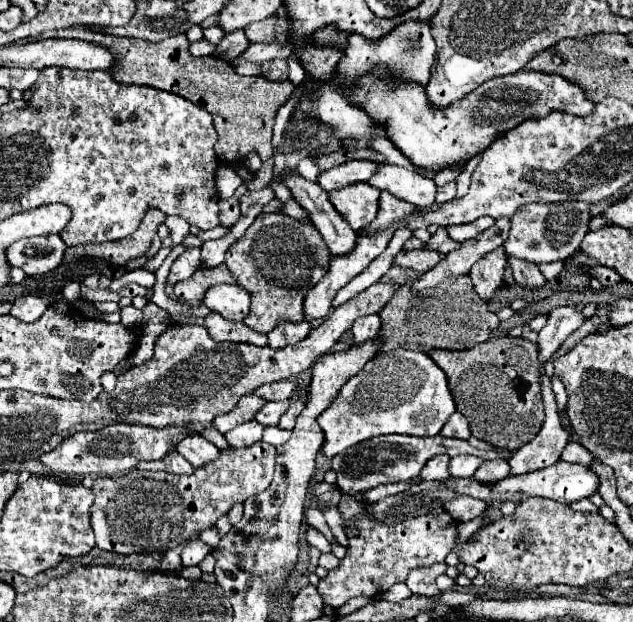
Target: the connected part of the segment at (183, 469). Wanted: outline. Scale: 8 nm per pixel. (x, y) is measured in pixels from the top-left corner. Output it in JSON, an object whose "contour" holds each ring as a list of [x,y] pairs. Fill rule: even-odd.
{"contour":[[[173,453],[171,457],[167,457],[167,461],[151,461],[151,463],[143,463],[139,465],[139,469],[147,469],[147,471],[165,471],[165,473],[175,473],[175,475],[191,475],[195,471],[195,467],[181,457],[179,453]]]}

